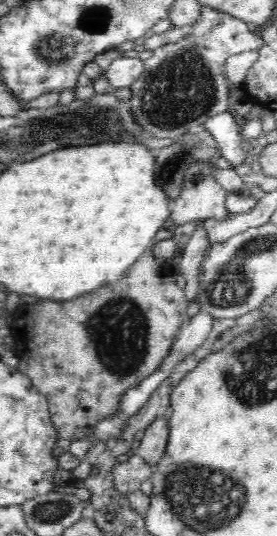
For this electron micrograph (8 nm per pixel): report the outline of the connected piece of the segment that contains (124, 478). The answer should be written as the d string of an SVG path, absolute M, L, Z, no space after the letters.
M133 452L127 462L119 463L114 468L116 489L126 494L136 491L144 480L151 477L155 468L155 465L150 465L143 457Z

